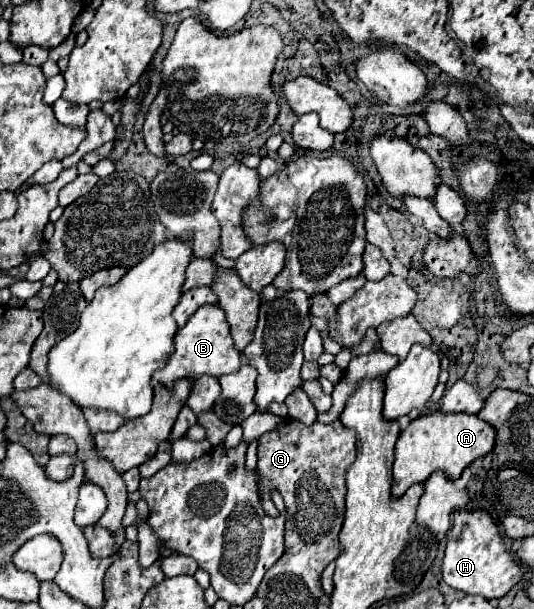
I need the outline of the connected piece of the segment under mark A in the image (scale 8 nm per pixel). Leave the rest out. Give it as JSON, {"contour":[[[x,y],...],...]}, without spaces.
{"contour":[[[433,411],[419,415],[401,431],[395,443],[395,463],[393,463],[393,497],[401,497],[411,485],[425,483],[433,471],[445,471],[449,479],[459,479],[463,469],[475,459],[487,455],[495,445],[495,429],[487,421],[473,413],[443,413]]]}

